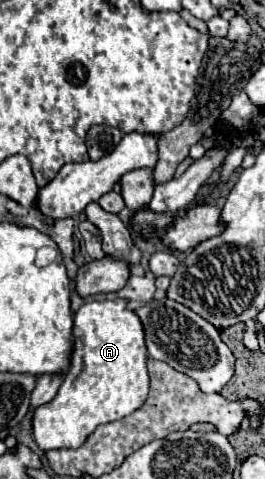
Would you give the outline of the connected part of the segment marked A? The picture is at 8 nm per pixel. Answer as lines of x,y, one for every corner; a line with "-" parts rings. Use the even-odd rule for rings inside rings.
126,299
84,303
74,315
74,353
72,353
70,373
64,377
58,395
50,403
34,411
32,425
38,447
44,451
78,449
98,425
124,419
132,415
136,409
140,409
148,399
148,389
150,389
146,361
148,361
148,351
144,341
144,329
138,315
132,309
128,309

